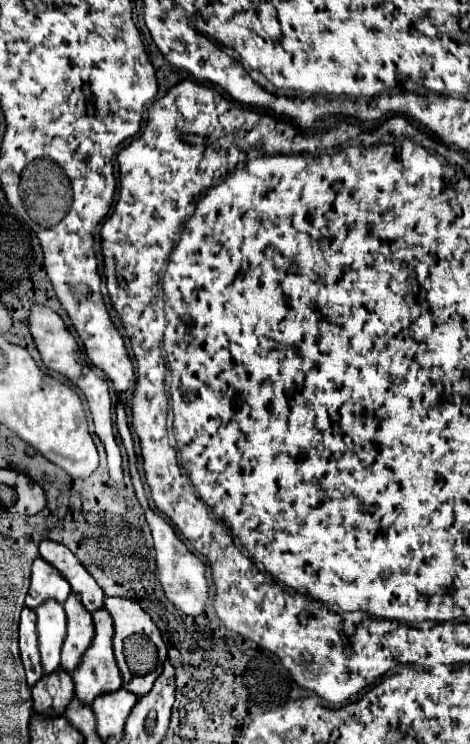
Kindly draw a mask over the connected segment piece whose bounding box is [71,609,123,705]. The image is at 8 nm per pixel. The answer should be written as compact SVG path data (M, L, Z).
M99 609L93 613L93 623L95 623L95 639L93 645L87 649L87 653L83 655L81 665L75 669L73 683L75 683L75 697L83 703L83 705L91 705L95 701L95 697L103 695L103 693L113 693L119 691L121 685L121 673L117 669L115 657L113 657L113 621L111 615L107 613L107 609Z

